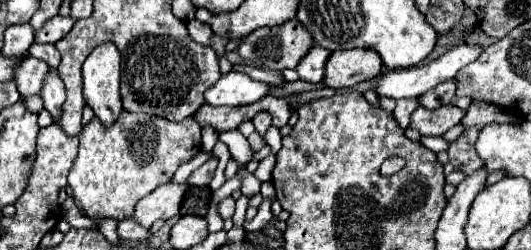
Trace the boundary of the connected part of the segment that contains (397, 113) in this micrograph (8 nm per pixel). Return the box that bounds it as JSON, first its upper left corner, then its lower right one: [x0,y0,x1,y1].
[393,99,419,129]

